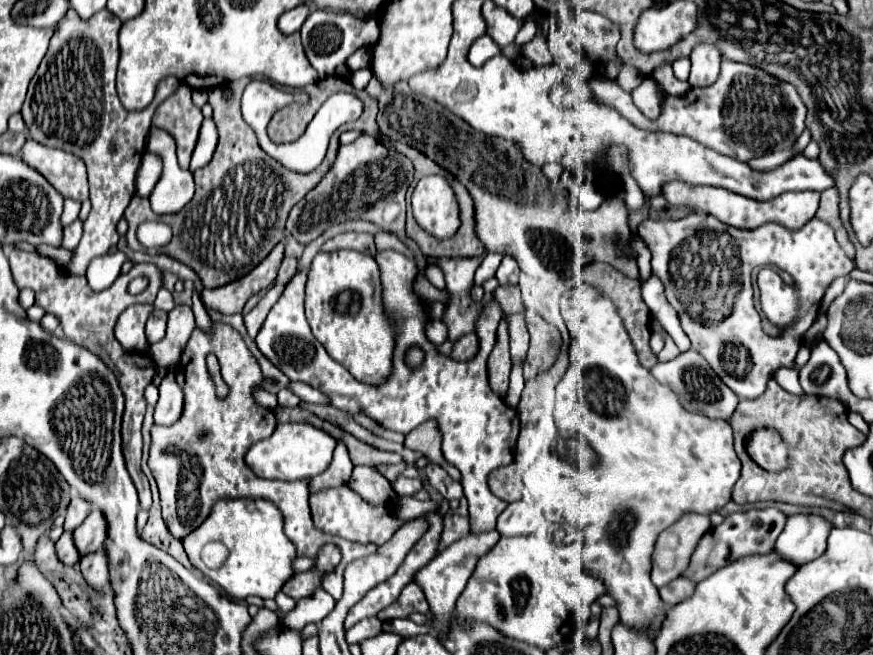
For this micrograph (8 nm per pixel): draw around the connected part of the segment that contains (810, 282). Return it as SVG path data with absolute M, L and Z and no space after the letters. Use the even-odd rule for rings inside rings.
M692 213L684 219L648 219L640 223L638 235L652 251L652 273L664 283L666 297L678 311L692 349L710 363L716 375L740 399L758 399L774 369L794 365L804 333L814 323L826 289L834 279L854 269L854 261L836 243L832 227L816 217L800 231L788 231L776 223L744 231L728 227L712 215ZM756 265L784 265L784 271L792 275L800 303L794 333L772 339L762 331L751 282L751 271Z

